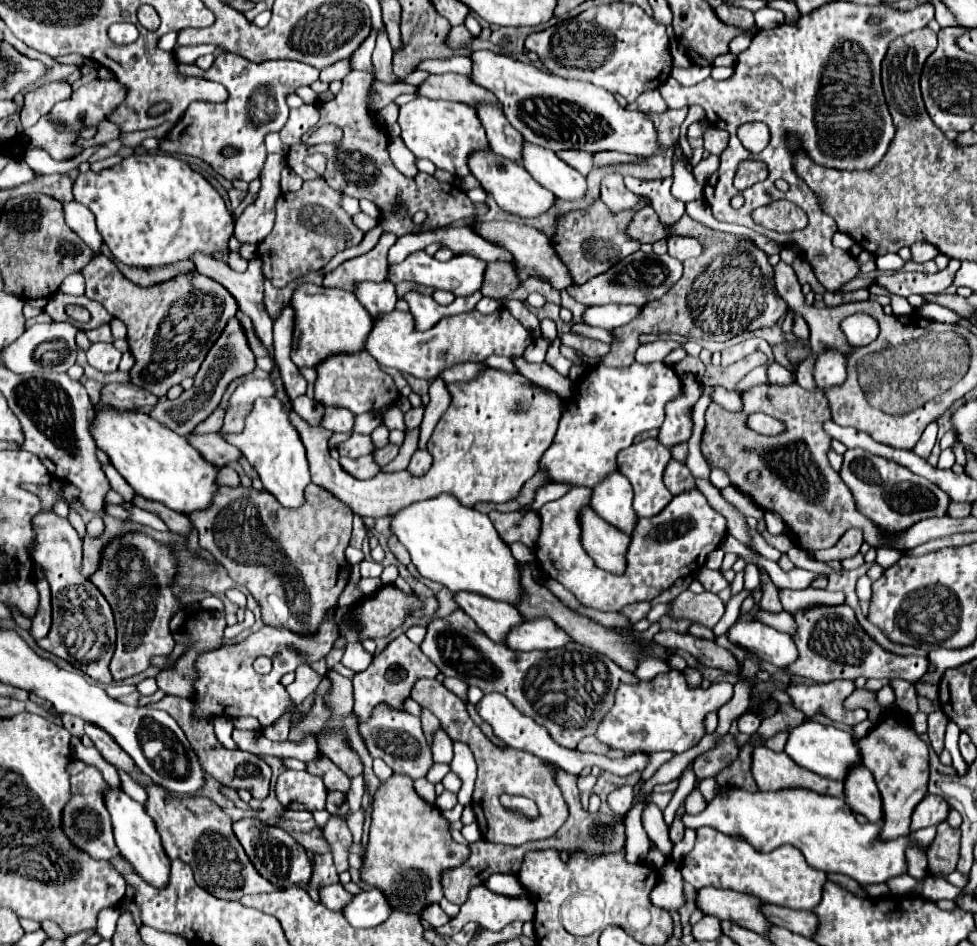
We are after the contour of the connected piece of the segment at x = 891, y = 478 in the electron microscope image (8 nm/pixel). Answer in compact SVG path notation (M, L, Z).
M848 449L844 453L840 477L852 491L856 509L870 521L874 521L874 525L880 529L880 535L884 537L898 537L900 533L904 533L904 529L916 525L918 521L944 517L948 511L950 497L938 485L932 485L924 477L916 477L912 471L898 465L896 461L876 457L864 449Z

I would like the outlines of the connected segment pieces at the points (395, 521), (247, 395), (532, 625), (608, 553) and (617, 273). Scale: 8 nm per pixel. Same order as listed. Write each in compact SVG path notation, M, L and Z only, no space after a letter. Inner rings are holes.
M444 493L442 497L434 497L434 499L426 499L426 501L408 505L406 509L398 511L392 517L392 531L400 539L400 543L408 549L408 553L412 555L412 563L416 565L416 569L422 577L446 585L452 593L460 593L460 591L480 593L488 599L504 601L514 607L522 601L522 597L524 597L524 587L520 583L522 567L512 557L510 547L500 539L498 531L494 529L492 521L488 519L488 515L484 515L472 507L460 505L460 501L456 501L456 497Z
M244 379L242 385L236 387L236 391L230 397L230 405L226 409L222 433L240 433L244 429L244 421L248 413L252 411L252 405L260 397L272 397L274 387L270 379Z
M534 619L526 621L520 627L514 627L508 633L506 645L514 651L550 651L550 649L562 649L568 643L572 643L572 637L564 629L560 629L556 623L550 619Z
M590 507L582 509L580 521L582 543L594 563L612 575L626 573L626 553L630 537L600 519L596 513L592 513Z
M636 251L628 257L624 257L620 263L616 263L612 269L606 273L592 277L584 285L576 285L568 289L568 293L584 303L584 305L608 305L608 303L632 303L636 307L642 307L646 301L660 299L664 293L672 289L672 285L682 277L682 263L676 261L674 257L666 255L656 255L656 253L644 253Z

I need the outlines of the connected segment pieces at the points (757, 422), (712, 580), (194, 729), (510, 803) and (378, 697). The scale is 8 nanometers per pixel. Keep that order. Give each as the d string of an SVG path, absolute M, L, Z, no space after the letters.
M754 413L748 421L750 421L748 425L750 425L754 431L762 433L762 435L776 435L776 433L784 431L784 425L782 425L778 419L768 417L768 415L764 415L764 413Z
M702 569L698 573L698 581L706 587L706 591L710 593L720 593L722 589L730 587L730 583L724 579L724 575L720 571L712 571L712 569Z
M168 695L168 697L164 697L160 703L156 703L152 707L154 709L162 709L162 711L166 711L168 715L172 715L176 719L176 723L184 729L188 741L192 743L192 749L200 757L206 773L210 773L214 779L218 779L220 783L224 783L228 787L248 789L252 793L252 797L256 797L256 799L264 799L268 795L270 775L272 775L270 765L266 761L262 761L258 755L252 755L248 751L240 751L240 749L230 751L230 749L222 747L220 741L216 741L214 727L212 727L212 717L196 717L194 715L194 701Z
M504 793L504 795L500 797L500 803L502 803L504 807L522 811L522 813L529 819L535 819L539 815L534 801L526 797L516 797L516 795L508 795L508 793Z
M400 635L394 639L378 657L372 659L370 667L366 671L360 671L352 677L354 681L354 713L358 721L364 721L370 717L370 711L376 703L386 701L398 709L402 709L402 701L410 695L410 689L416 679L420 677L436 677L440 671L424 653L420 653L420 647L414 645L406 635Z

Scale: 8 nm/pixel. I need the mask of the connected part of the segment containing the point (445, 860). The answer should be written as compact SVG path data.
M394 773L380 785L372 803L370 841L362 867L362 879L384 891L396 911L420 915L426 905L438 903L444 897L440 873L462 865L466 857L468 845L452 841L448 821L440 817L436 805L430 805L416 795L410 777Z

